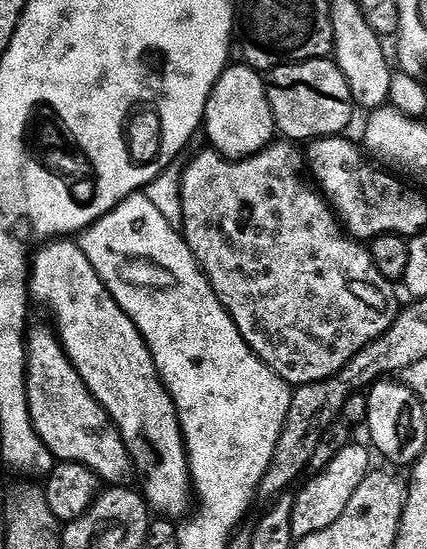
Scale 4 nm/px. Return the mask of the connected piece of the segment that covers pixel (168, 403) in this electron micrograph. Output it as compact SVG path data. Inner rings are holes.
M59 238L54 242L47 242L42 245L43 248L36 254L35 260L33 256L33 267L29 272L29 292L33 297L36 305L44 304L51 311L51 316L55 319L55 328L59 331L57 337L58 343L61 345L64 352L67 353L67 358L70 360L79 377L87 383L87 389L91 391L96 398L99 399L103 409L111 415L111 419L119 425L120 432L123 433L123 439L127 441L134 459L141 465L141 476L147 479L147 488L145 487L145 496L149 501L152 509L158 508L183 508L187 504L187 499L192 499L193 496L193 481L191 478L191 470L187 462L187 449L183 443L183 433L179 422L179 411L175 408L174 402L171 401L171 396L167 393L167 388L163 384L163 377L159 375L159 367L155 365L153 354L149 350L149 346L145 342L145 338L140 334L137 326L129 318L129 314L125 314L125 310L121 310L121 306L115 301L112 289L105 281L100 278L99 271L93 266L93 262L83 253L82 247L78 243L74 244L74 239Z

